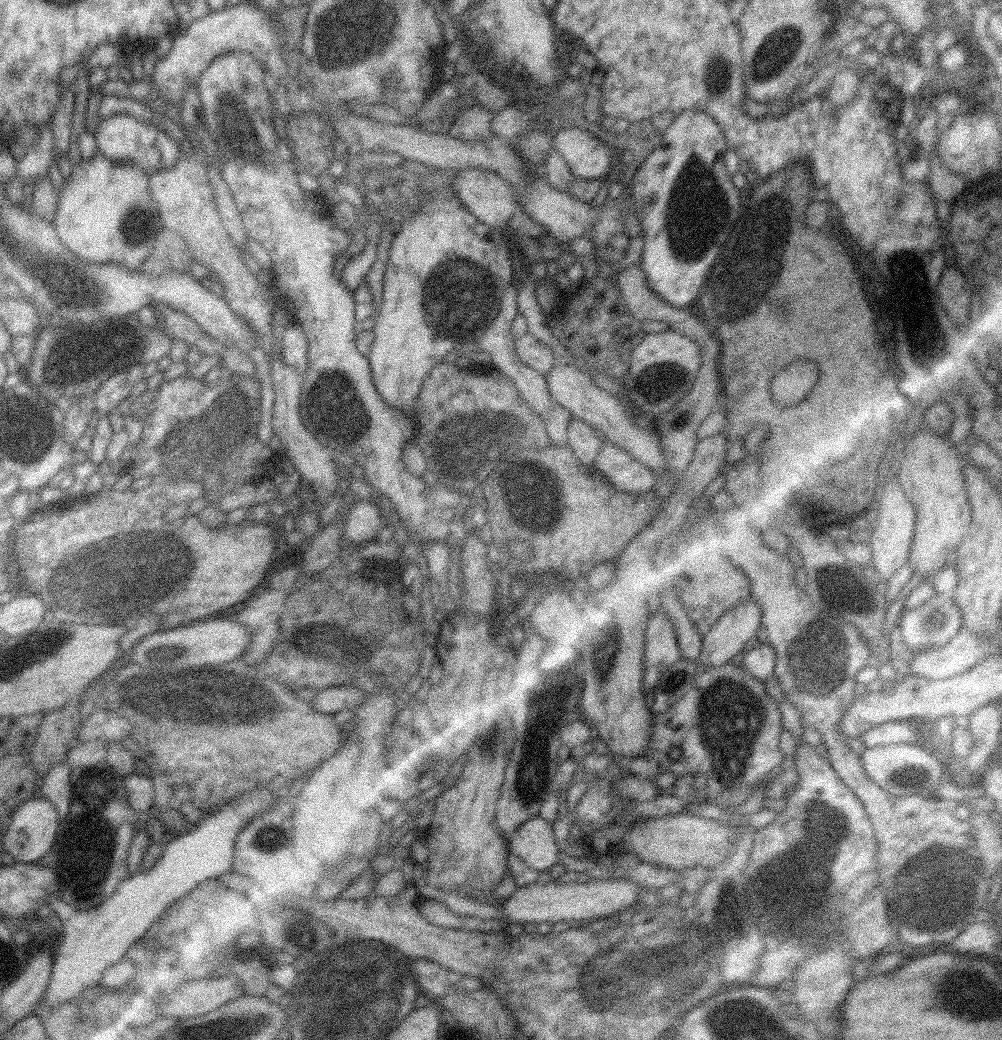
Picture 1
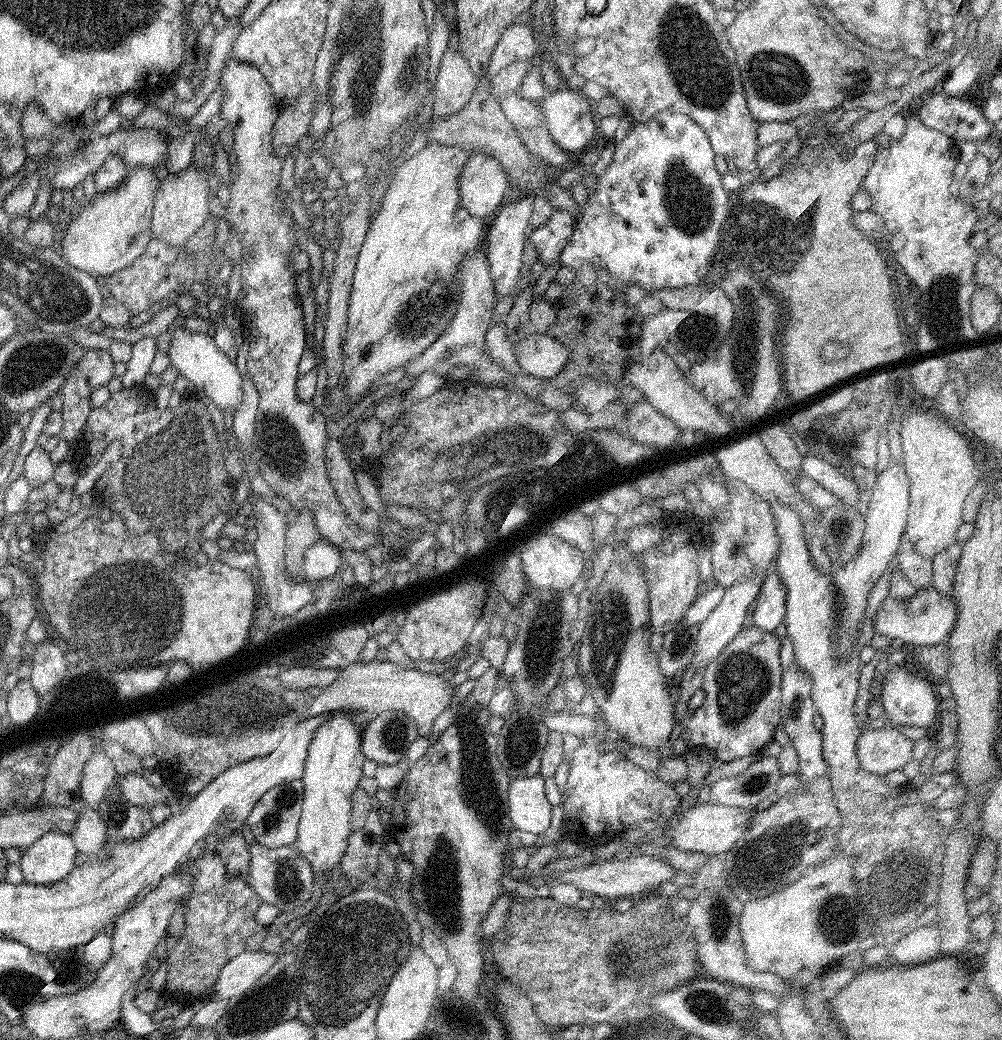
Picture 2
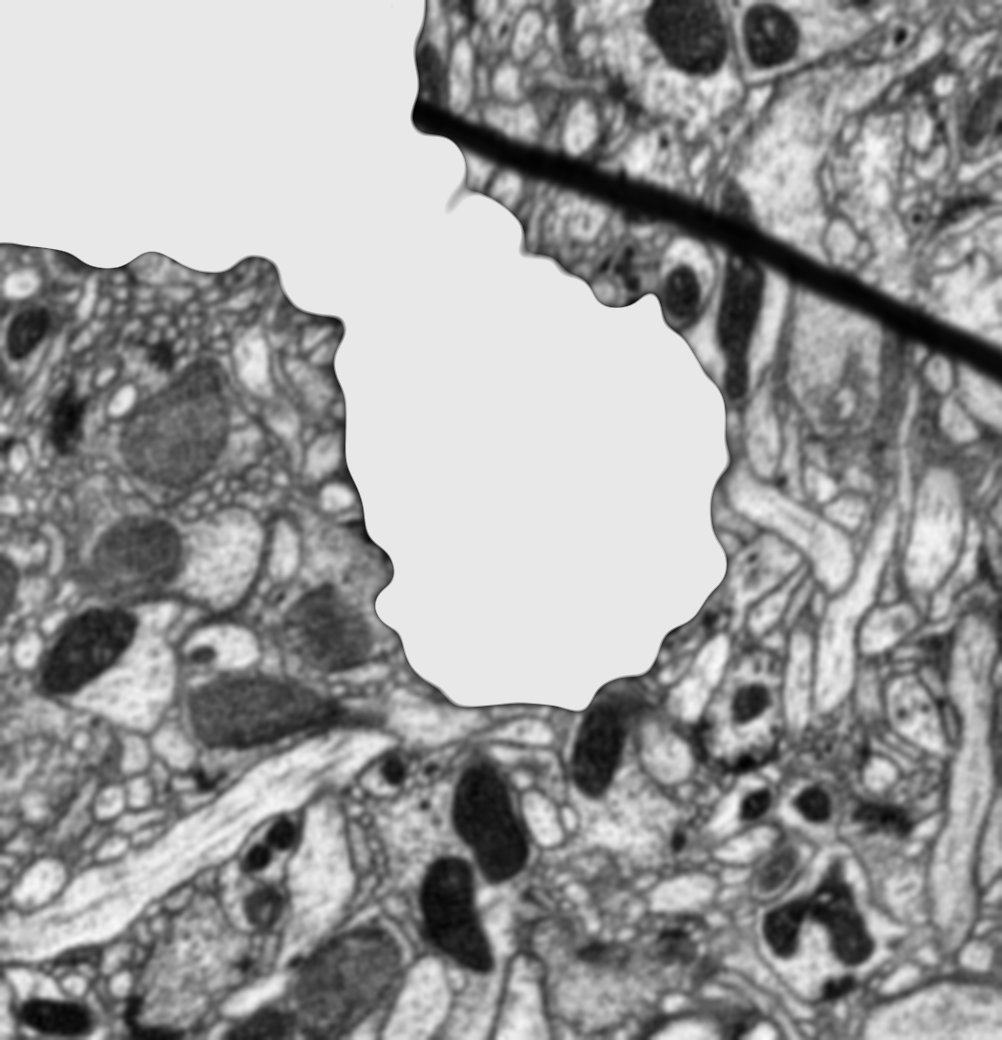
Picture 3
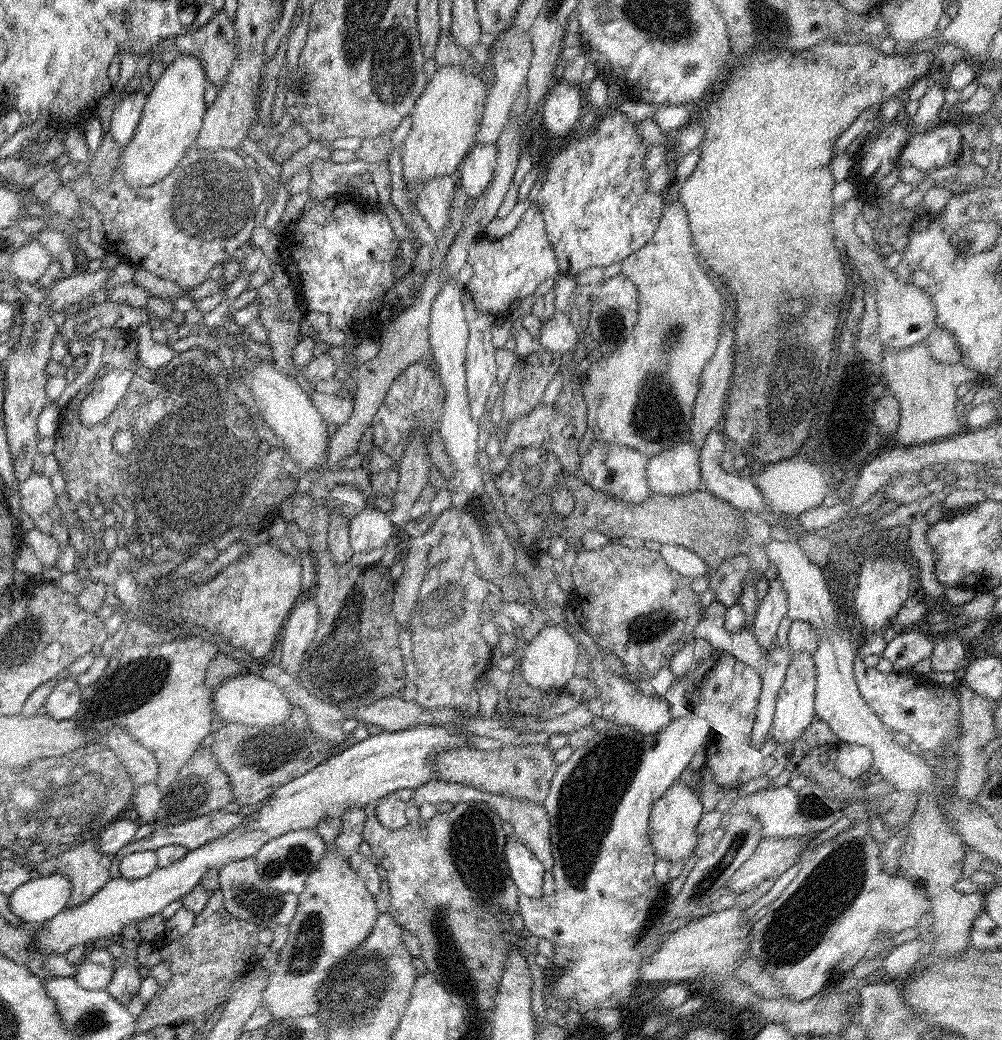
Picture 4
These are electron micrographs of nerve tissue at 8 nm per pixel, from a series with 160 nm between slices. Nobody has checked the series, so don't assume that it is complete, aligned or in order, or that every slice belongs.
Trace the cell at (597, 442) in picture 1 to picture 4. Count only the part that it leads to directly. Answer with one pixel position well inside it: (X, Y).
(622, 472)

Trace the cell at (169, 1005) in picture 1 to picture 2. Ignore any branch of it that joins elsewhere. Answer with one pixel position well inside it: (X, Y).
(246, 970)

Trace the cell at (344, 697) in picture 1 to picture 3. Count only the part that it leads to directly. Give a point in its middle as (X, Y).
(376, 671)

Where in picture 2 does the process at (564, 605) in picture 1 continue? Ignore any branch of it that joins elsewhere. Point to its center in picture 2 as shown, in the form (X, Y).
(549, 565)

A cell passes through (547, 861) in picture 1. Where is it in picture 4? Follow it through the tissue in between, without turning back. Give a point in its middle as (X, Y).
(528, 871)

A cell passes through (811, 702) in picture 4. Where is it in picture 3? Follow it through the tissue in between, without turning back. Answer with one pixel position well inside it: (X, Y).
(835, 657)

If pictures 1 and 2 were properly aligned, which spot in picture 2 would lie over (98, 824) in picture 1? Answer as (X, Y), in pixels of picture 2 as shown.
(116, 841)

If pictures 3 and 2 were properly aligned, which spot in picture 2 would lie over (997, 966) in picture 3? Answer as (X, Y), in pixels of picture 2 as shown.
(997, 944)

